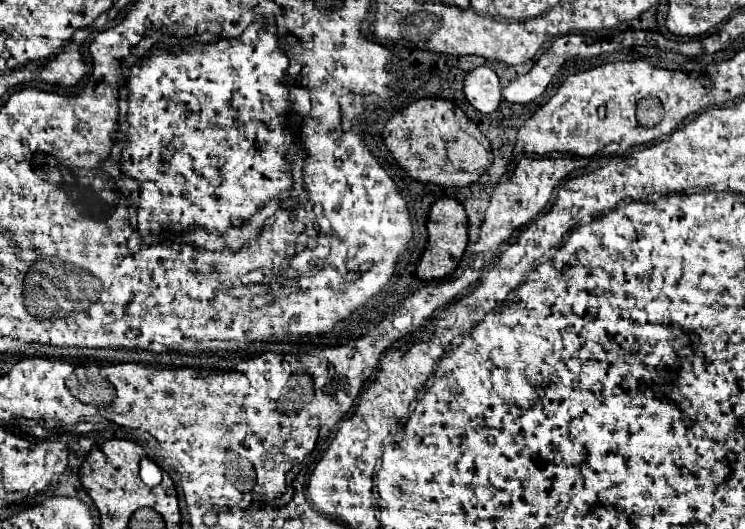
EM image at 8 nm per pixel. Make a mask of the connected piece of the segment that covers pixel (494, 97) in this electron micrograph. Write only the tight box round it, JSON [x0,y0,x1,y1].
[463,66,501,114]

